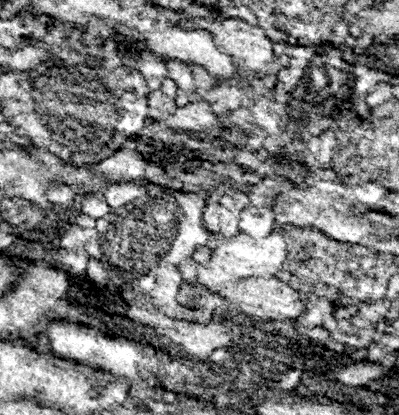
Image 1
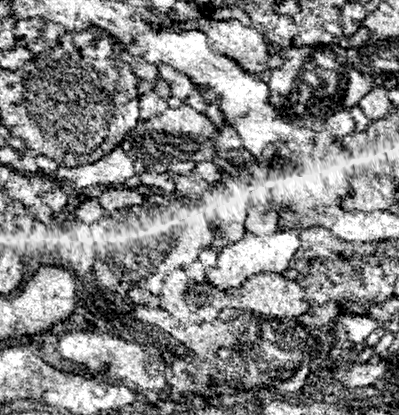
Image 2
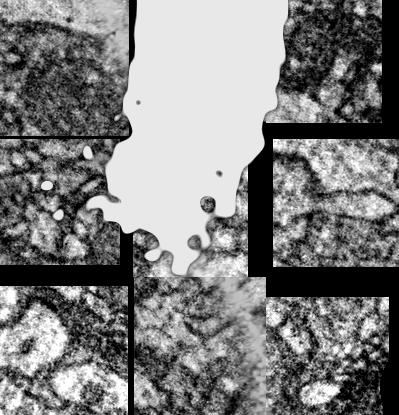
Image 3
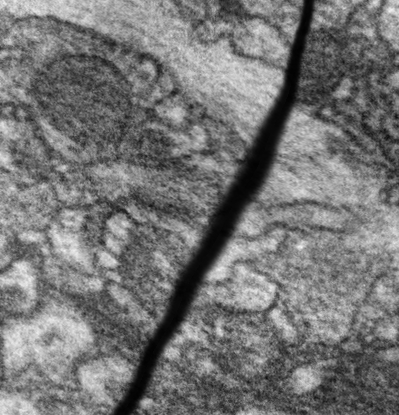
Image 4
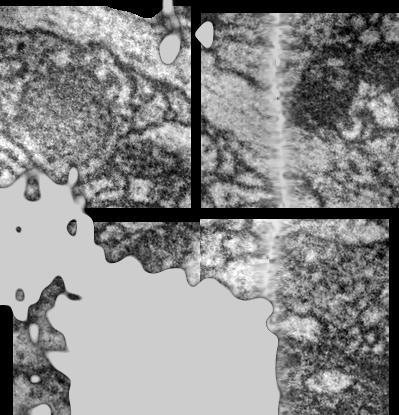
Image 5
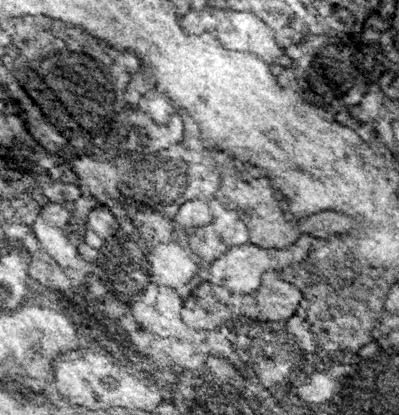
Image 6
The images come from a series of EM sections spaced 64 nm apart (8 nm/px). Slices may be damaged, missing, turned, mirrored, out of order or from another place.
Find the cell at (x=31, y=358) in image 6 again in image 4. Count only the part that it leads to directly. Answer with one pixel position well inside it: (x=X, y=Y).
(x=60, y=335)

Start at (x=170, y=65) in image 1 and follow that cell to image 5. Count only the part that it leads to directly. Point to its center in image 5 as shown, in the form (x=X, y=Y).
(x=177, y=100)

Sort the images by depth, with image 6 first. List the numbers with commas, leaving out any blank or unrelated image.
6, 4, 3, 5, 2, 1

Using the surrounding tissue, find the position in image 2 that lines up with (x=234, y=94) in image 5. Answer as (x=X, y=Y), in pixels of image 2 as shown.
(x=225, y=75)

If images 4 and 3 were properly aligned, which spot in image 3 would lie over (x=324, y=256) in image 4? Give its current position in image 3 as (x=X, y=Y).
(x=346, y=244)

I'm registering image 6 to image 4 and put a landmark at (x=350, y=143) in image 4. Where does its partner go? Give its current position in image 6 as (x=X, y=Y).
(x=361, y=147)

